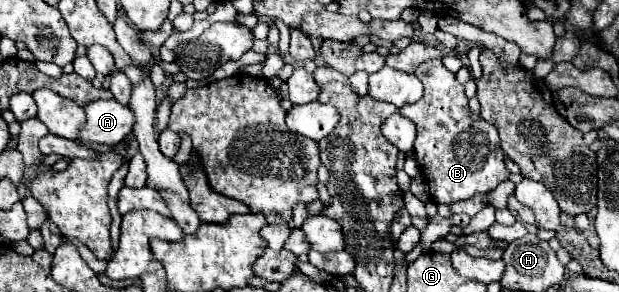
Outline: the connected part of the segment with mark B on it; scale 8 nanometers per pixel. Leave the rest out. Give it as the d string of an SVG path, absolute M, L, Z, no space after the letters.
M429 60L415 70L415 76L423 82L425 94L419 102L403 106L399 112L413 120L417 126L415 158L421 174L429 184L429 194L435 204L453 204L469 200L475 194L495 190L509 178L505 166L505 154L499 148L497 128L485 122L479 114L473 114L467 106L463 86L457 82L441 60Z

